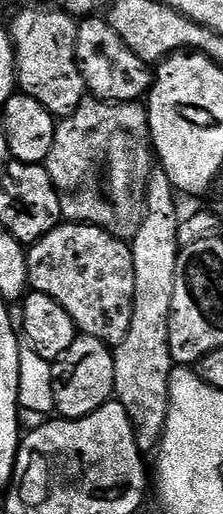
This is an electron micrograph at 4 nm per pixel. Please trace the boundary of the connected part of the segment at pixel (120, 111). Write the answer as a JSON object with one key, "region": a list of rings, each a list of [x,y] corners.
{"region":[[[87,96],[72,116],[55,125],[52,152],[48,152],[44,165],[58,193],[65,221],[86,222],[117,238],[133,240],[136,232],[140,232],[146,208],[146,182],[156,166],[147,107],[141,101],[107,102],[105,98]]]}

